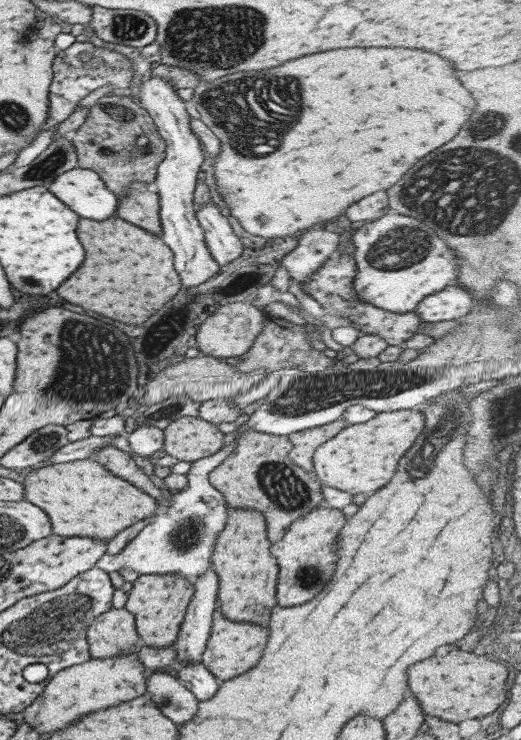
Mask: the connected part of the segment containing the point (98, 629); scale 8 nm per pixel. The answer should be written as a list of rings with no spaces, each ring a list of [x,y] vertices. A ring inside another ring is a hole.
[[[112,606],[87,626],[86,642],[90,657],[93,659],[127,657],[128,654],[138,654],[142,646],[136,634],[134,616],[124,607],[115,609]]]

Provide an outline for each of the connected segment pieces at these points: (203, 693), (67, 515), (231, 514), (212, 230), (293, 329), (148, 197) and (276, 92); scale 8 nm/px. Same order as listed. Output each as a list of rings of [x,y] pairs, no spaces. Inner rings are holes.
[[[185,664],[174,675],[198,701],[209,700],[217,693],[219,681],[203,664]]]
[[[91,458],[62,463],[27,471],[21,480],[23,498],[38,506],[49,519],[53,535],[73,538],[97,538],[109,542],[131,524],[152,517],[157,501],[129,481],[125,481],[103,468]]]
[[[226,508],[227,520],[215,538],[210,564],[217,576],[216,608],[231,622],[251,622],[267,627],[271,609],[276,605],[275,582],[278,566],[268,549],[266,522],[259,510]]]
[[[208,200],[207,204],[194,206],[194,210],[198,226],[204,232],[205,246],[218,266],[241,256],[243,245],[231,231],[226,218],[219,213],[219,206]]]
[[[265,314],[265,322],[263,322],[263,330],[257,338],[255,338],[251,348],[239,356],[239,363],[234,364],[235,369],[241,372],[249,372],[255,369],[267,369],[267,372],[279,370],[285,367],[297,367],[302,370],[322,371],[335,365],[335,360],[323,355],[322,351],[315,350],[309,346],[309,342],[305,340],[305,326],[299,324],[291,324],[282,319],[277,319]]]
[[[132,183],[128,192],[119,196],[115,210],[118,218],[132,226],[139,226],[151,234],[161,234],[158,196],[147,184]]]
[[[341,48],[341,50],[317,52],[317,54],[311,54],[305,58],[295,58],[291,62],[277,66],[277,68],[263,70],[263,88],[261,88],[261,70],[259,72],[249,70],[249,72],[227,74],[227,76],[215,78],[211,82],[199,82],[193,88],[193,94],[188,104],[197,110],[199,120],[219,140],[219,153],[214,156],[213,160],[215,192],[221,198],[221,202],[225,202],[229,216],[235,218],[243,230],[253,236],[262,236],[263,238],[293,236],[293,232],[307,230],[315,224],[321,224],[319,227],[322,227],[325,223],[343,215],[343,212],[353,202],[357,202],[377,190],[391,188],[417,160],[421,160],[425,154],[429,154],[431,150],[439,148],[449,138],[453,138],[459,132],[461,124],[469,118],[469,114],[475,106],[469,92],[459,82],[455,82],[453,68],[449,66],[449,62],[441,60],[435,54],[427,54],[421,50],[405,50],[405,48],[345,48],[345,50]]]

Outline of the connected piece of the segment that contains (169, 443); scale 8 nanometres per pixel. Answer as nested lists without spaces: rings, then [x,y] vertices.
[[[199,416],[177,418],[166,426],[162,435],[165,454],[188,463],[212,455],[223,444],[223,435],[216,425]]]

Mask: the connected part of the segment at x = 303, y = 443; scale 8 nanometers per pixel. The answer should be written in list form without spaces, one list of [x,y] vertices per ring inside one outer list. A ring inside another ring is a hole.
[[[339,418],[313,428],[289,434],[287,436],[291,443],[291,450],[288,452],[289,459],[304,471],[312,474],[312,456],[315,449],[323,442],[333,438],[347,425],[347,421]]]

